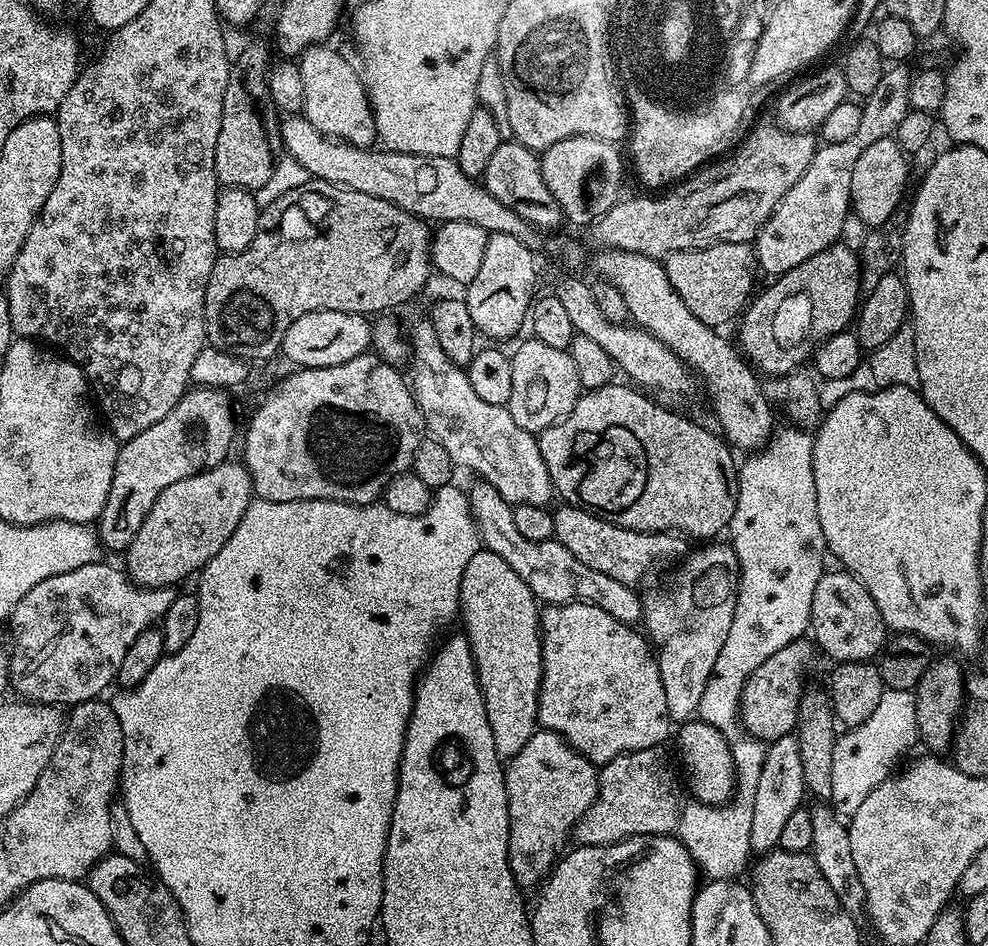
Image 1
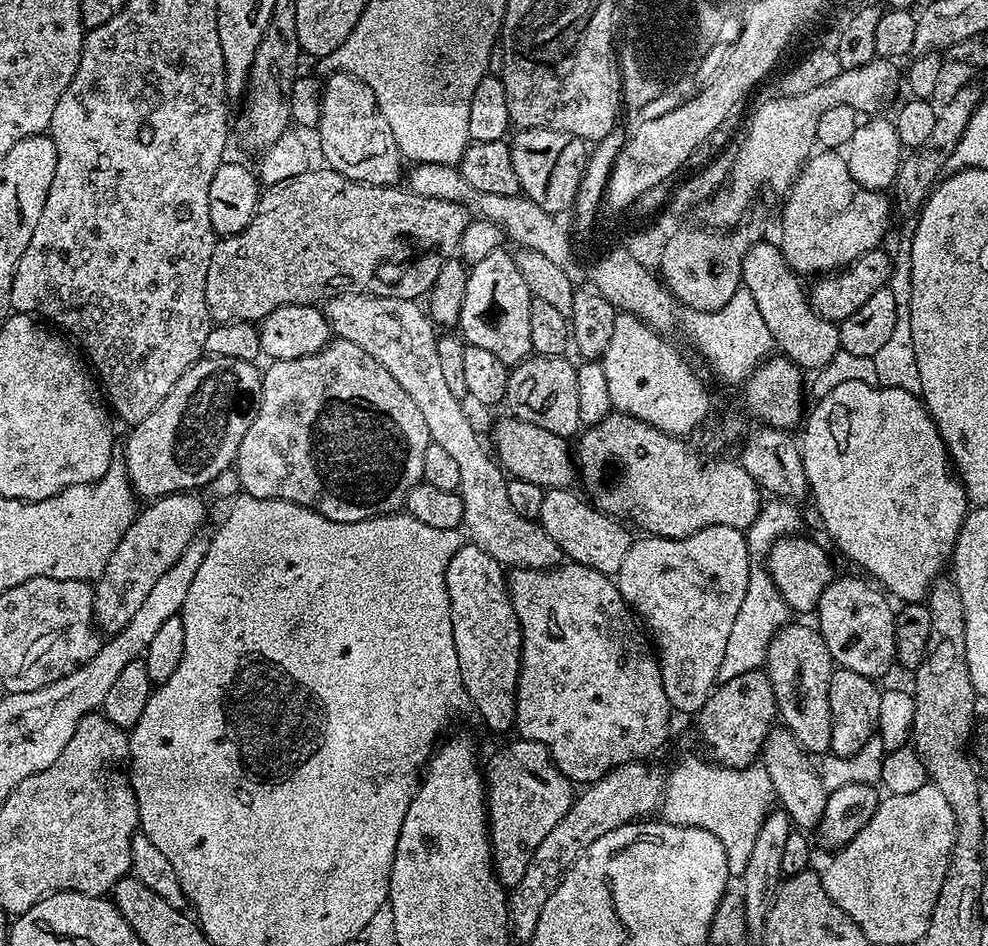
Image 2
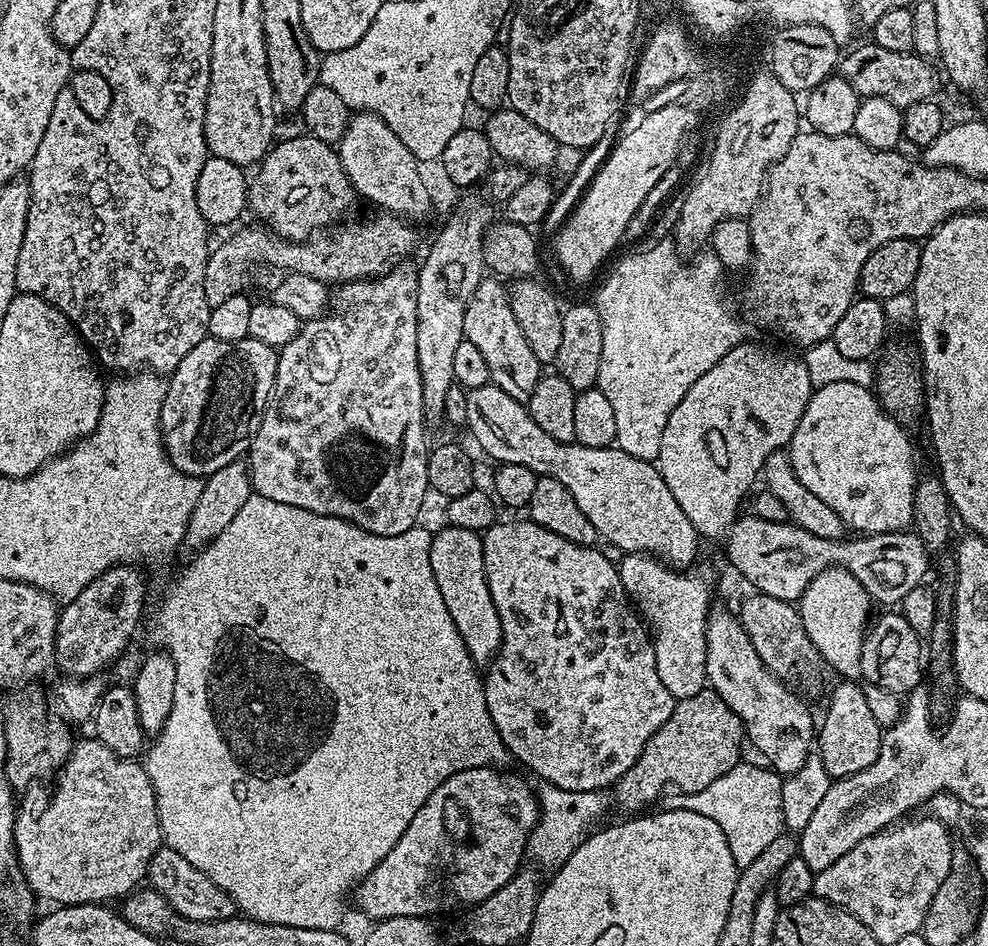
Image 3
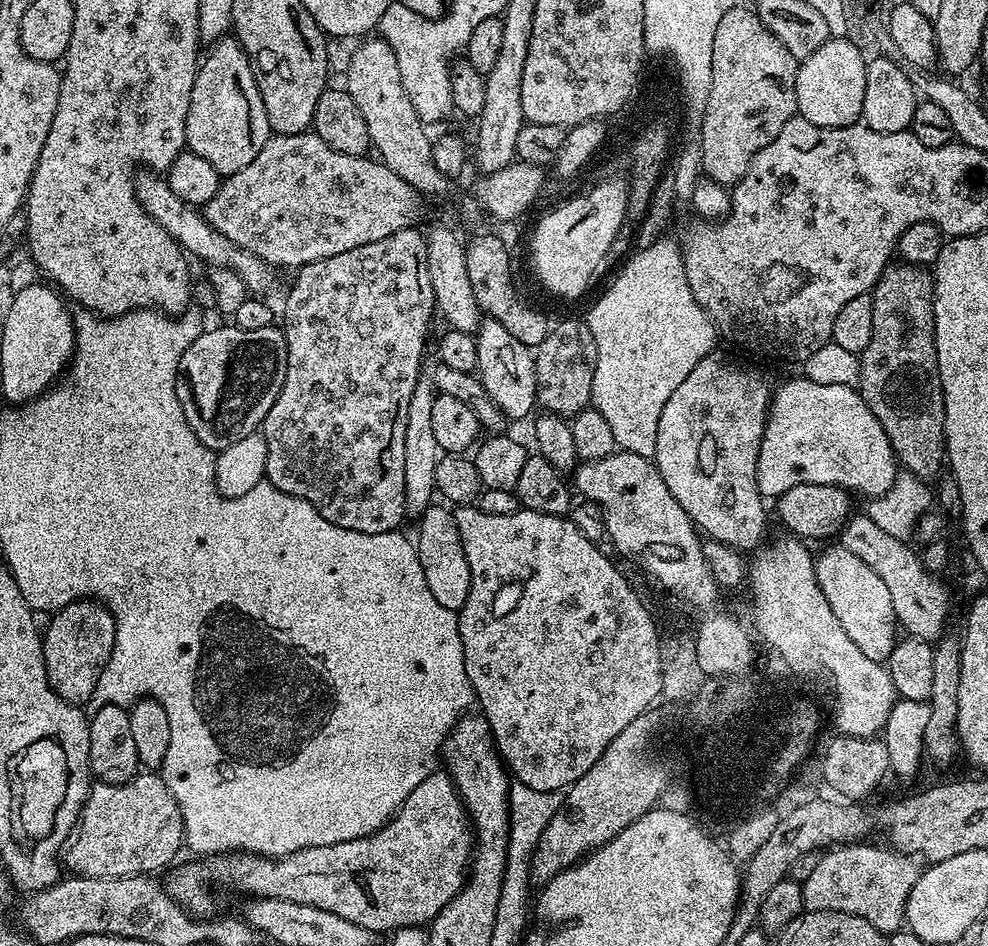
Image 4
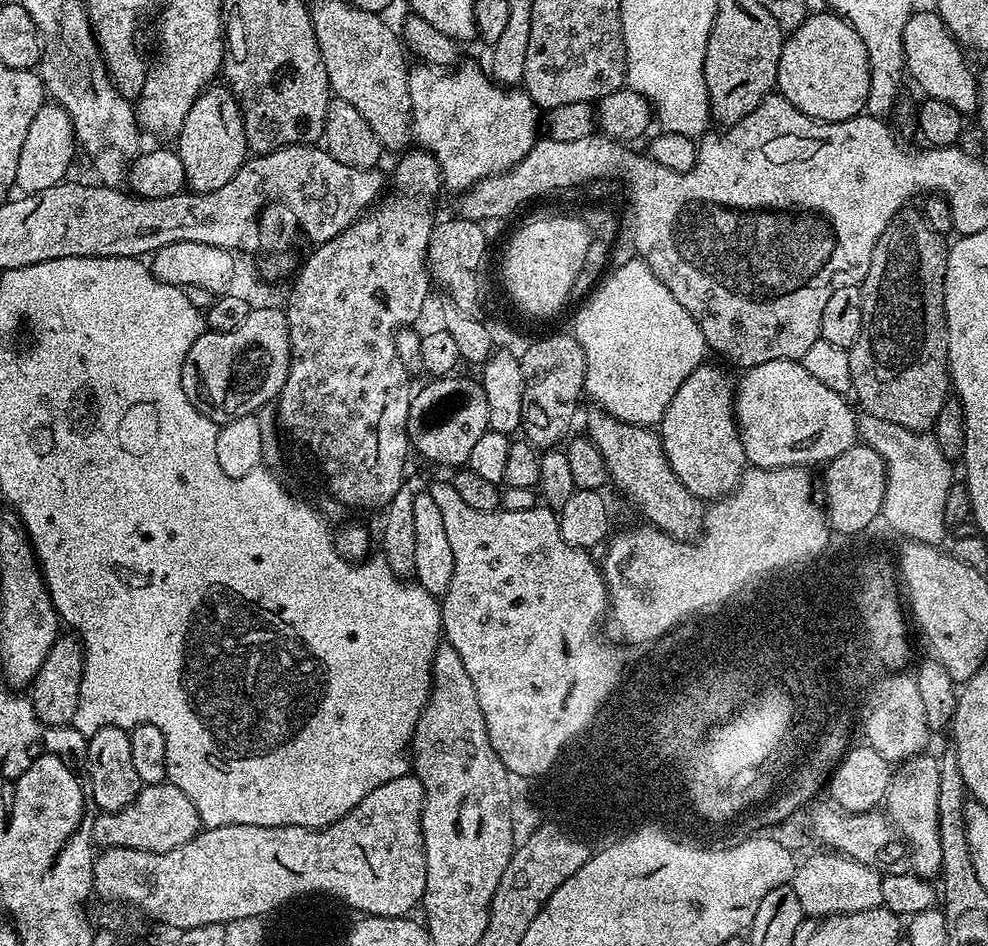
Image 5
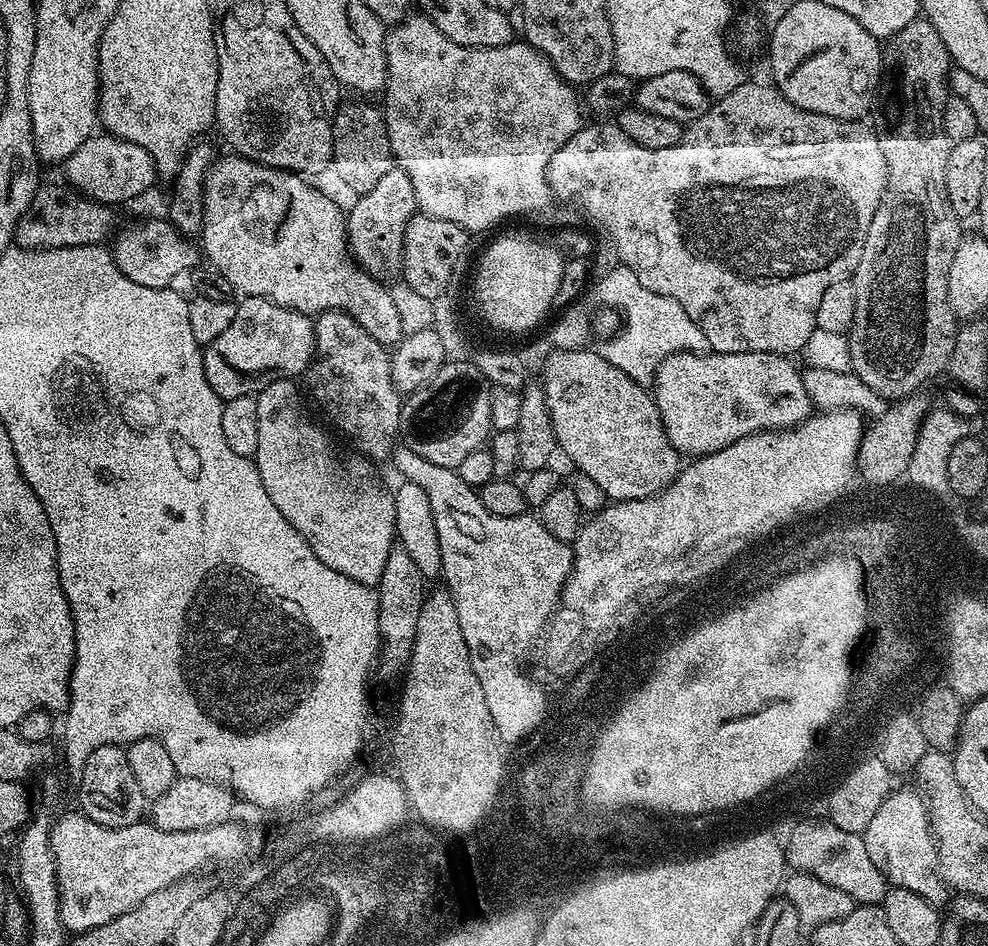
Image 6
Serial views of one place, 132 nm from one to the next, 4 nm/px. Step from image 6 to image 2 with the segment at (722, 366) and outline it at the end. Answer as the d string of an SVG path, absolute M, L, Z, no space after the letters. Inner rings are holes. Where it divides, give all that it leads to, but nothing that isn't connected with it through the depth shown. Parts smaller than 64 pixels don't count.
M842 382L842 386L834 386L834 390L830 390L830 394L819 397L815 403L816 405L813 408L811 405L810 411L803 421L804 440L801 439L799 441L799 446L800 453L804 459L808 490L811 499L816 499L816 512L820 515L820 520L824 523L824 528L828 531L829 538L858 567L865 568L869 572L867 575L877 585L883 586L893 597L896 595L900 602L923 601L927 597L928 589L932 587L933 580L943 573L940 571L943 570L944 564L946 568L949 563L952 548L956 545L956 536L960 532L965 516L970 511L970 501L968 495L964 493L964 485L960 483L950 467L948 448L942 442L942 438L936 429L936 423L933 422L931 414L925 408L923 399L917 393L907 392L906 390L881 388L866 382Z

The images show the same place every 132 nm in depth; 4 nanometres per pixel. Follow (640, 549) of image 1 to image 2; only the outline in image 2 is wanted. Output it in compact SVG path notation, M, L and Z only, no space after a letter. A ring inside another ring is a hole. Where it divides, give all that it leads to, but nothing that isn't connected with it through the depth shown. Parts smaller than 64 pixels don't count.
M550 488L545 491L539 524L571 563L598 570L603 576L616 576L622 558L626 557L634 541L633 534L620 525L623 523L617 517L599 512L579 491L572 488Z

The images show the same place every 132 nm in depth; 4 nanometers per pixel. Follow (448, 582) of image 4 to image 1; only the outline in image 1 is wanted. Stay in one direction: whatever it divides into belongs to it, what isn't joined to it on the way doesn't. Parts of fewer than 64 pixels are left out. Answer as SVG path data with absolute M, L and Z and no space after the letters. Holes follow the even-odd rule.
M481 550L474 554L462 574L460 612L472 641L490 730L494 730L494 750L501 761L507 762L538 731L536 698L540 695L540 677L544 675L540 649L541 609L530 586L504 558Z

